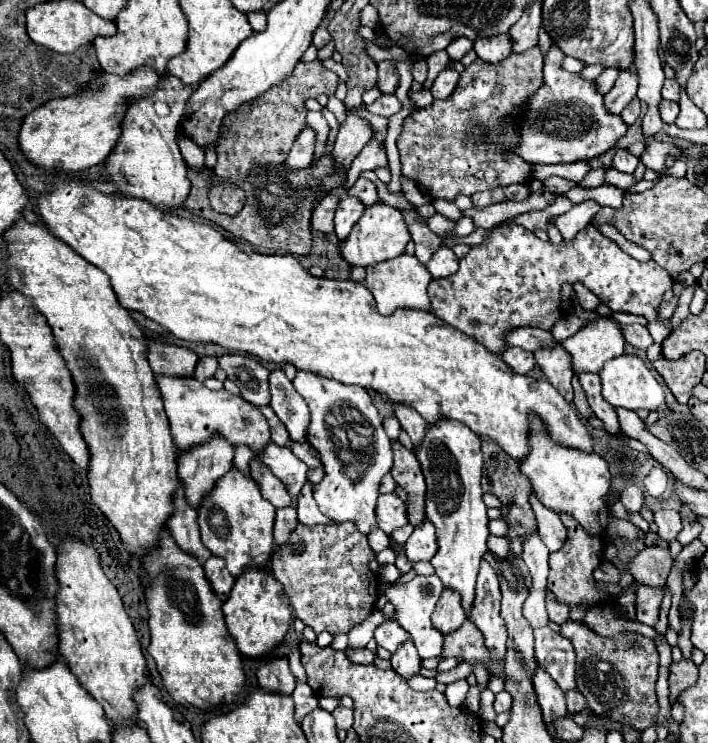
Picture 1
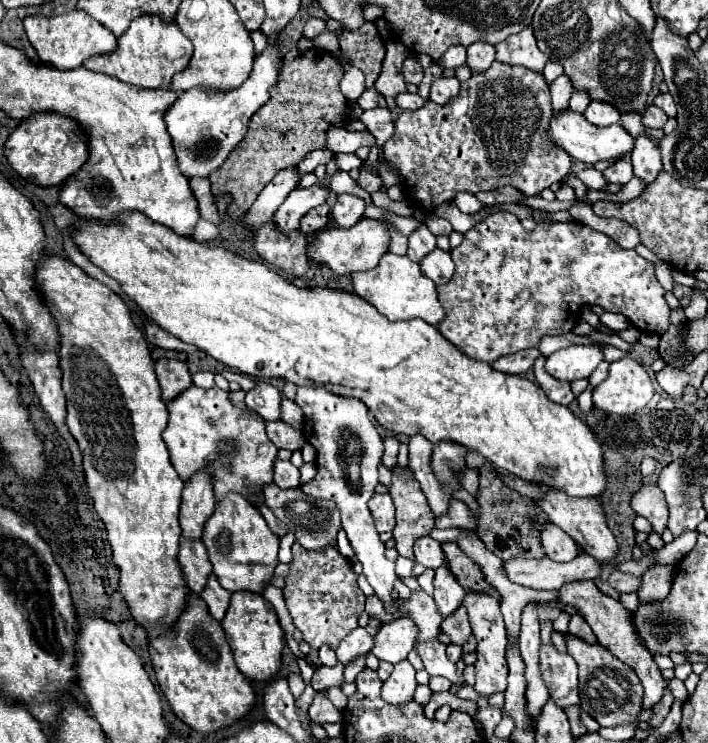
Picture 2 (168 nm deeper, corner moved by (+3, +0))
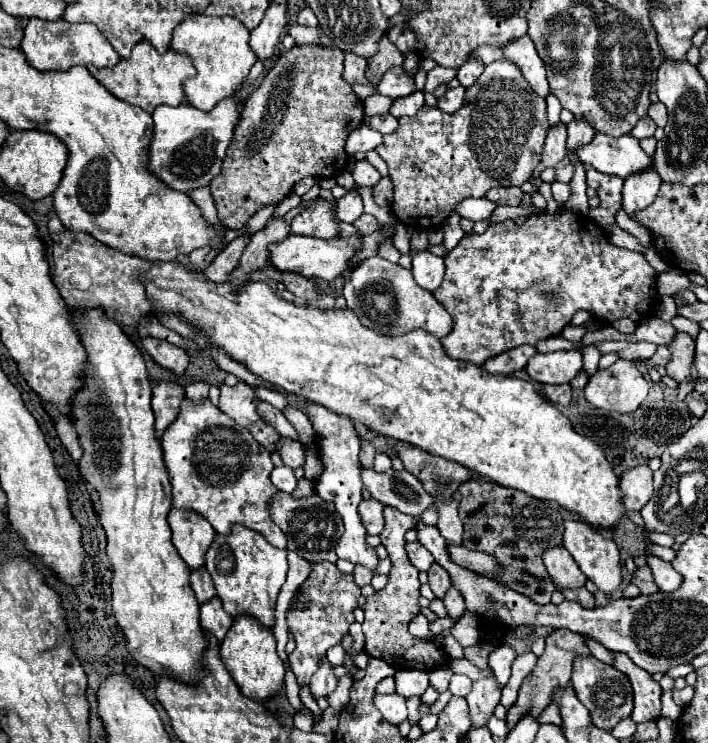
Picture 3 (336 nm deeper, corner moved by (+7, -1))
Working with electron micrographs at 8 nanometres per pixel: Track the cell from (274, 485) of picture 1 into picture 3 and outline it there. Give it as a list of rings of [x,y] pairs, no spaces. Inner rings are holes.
[[[279,492],[277,498],[273,498],[271,502],[271,516],[273,516],[273,522],[287,536],[287,550],[293,550],[295,554],[299,554],[301,558],[309,562],[325,562],[325,560],[335,562],[337,560],[335,546],[343,534],[343,526],[341,526],[341,516],[337,514],[331,502],[325,502],[317,494],[295,500],[287,492]]]

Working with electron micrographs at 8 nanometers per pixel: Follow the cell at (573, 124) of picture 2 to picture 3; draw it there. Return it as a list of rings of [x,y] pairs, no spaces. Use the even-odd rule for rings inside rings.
[[[595,134],[591,144],[577,150],[577,156],[585,166],[603,174],[615,174],[623,180],[631,174],[653,168],[653,158],[647,156],[641,150],[639,140],[629,134],[623,138]]]

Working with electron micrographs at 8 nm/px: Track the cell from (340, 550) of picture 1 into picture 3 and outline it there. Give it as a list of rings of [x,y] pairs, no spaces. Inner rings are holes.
[[[321,562],[313,564],[309,578],[299,588],[301,594],[309,598],[307,610],[287,610],[287,626],[297,642],[293,654],[289,654],[289,668],[295,674],[299,688],[309,684],[309,678],[317,670],[317,660],[325,656],[325,652],[339,644],[341,638],[349,632],[349,626],[355,622],[353,610],[357,608],[357,600],[361,596],[361,588],[355,584],[353,574],[343,574],[335,564]]]

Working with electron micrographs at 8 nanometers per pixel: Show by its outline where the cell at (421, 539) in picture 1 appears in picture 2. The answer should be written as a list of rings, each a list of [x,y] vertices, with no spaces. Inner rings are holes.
[[[425,535],[421,539],[415,541],[413,545],[413,551],[415,551],[415,563],[421,563],[423,567],[433,567],[437,569],[439,565],[443,565],[443,549],[441,549],[441,543],[435,541],[433,537]]]

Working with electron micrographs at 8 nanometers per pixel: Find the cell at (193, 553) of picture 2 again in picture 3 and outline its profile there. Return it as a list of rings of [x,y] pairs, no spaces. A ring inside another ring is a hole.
[[[199,568],[199,570],[191,572],[191,578],[189,580],[191,580],[191,588],[197,594],[199,604],[205,604],[205,602],[209,602],[211,598],[217,596],[215,586],[213,586],[213,580],[211,580],[211,576],[209,576],[209,572],[205,568]]]

